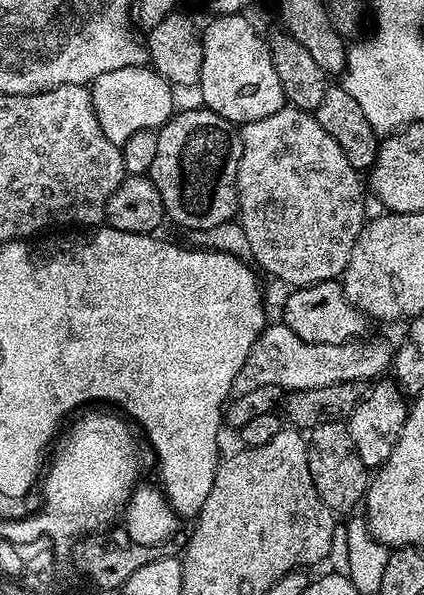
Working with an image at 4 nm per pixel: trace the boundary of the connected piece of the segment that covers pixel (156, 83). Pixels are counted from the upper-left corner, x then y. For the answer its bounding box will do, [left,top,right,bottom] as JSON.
[91,65,175,145]

